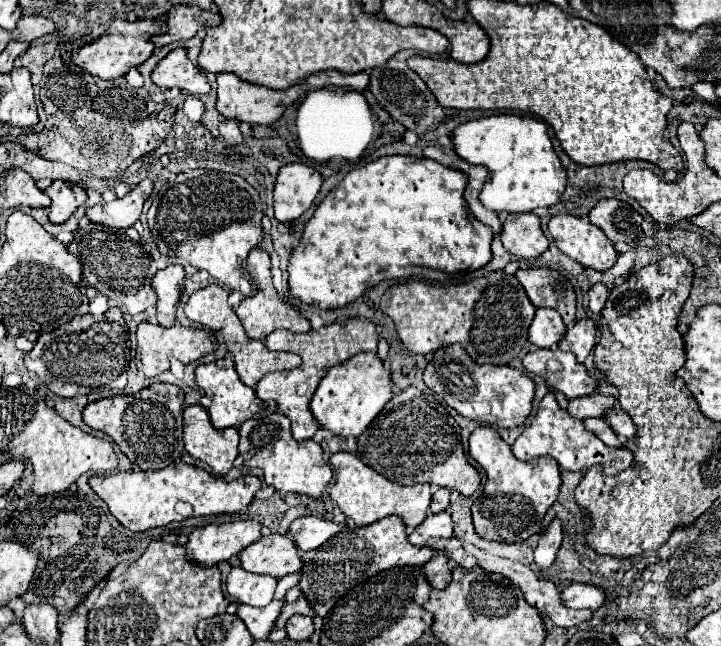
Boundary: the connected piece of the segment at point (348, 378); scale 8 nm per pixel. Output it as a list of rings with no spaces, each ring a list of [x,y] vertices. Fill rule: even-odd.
[[[357,354],[351,360],[333,366],[327,376],[321,380],[319,388],[311,400],[313,418],[323,430],[333,432],[335,436],[361,436],[361,432],[371,424],[371,420],[383,410],[391,400],[391,378],[377,354]]]

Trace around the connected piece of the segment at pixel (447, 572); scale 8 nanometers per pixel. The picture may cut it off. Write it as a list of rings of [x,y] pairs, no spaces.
[[[439,552],[433,560],[429,560],[425,564],[425,572],[427,572],[427,580],[431,580],[431,586],[435,590],[447,588],[447,584],[451,582],[451,564],[447,554]]]

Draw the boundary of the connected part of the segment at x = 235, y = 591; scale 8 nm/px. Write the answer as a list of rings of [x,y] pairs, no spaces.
[[[233,566],[227,576],[227,596],[237,604],[267,606],[273,600],[277,578],[269,574],[251,574],[241,566]]]

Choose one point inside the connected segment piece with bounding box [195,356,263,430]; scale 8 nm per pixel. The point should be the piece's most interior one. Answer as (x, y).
(232, 402)

